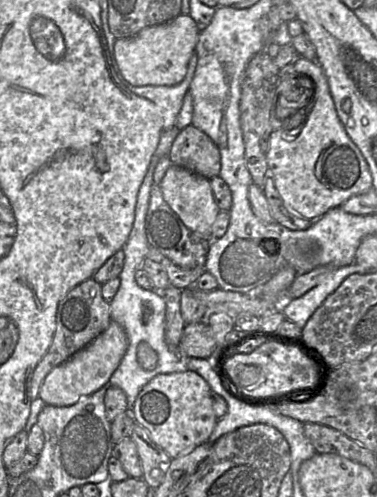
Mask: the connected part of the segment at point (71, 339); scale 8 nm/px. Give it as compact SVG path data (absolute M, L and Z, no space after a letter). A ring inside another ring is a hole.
M90 278L71 289L58 304L56 330L52 343L45 356L31 373L31 400L38 398L45 377L54 367L62 364L73 354L91 343L108 328L111 321L110 303L102 296L102 284Z

